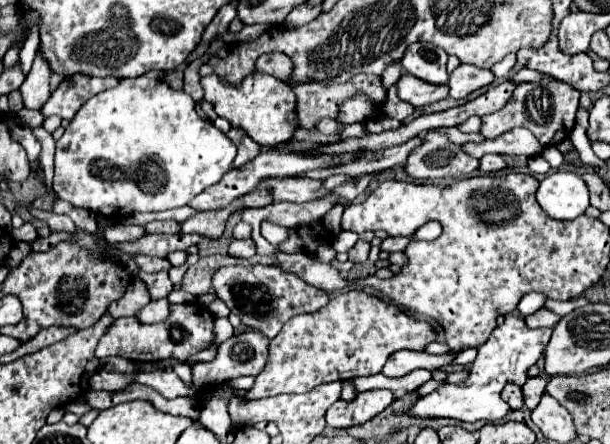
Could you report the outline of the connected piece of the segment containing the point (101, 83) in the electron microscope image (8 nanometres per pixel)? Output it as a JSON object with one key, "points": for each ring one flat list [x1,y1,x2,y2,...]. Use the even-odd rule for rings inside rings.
{"points":[[76,75,74,79,66,79,48,99,48,103,42,107,42,115,60,115,62,119,72,119,78,109,94,95,112,89,118,85,118,79,114,77,86,77,86,75]]}

